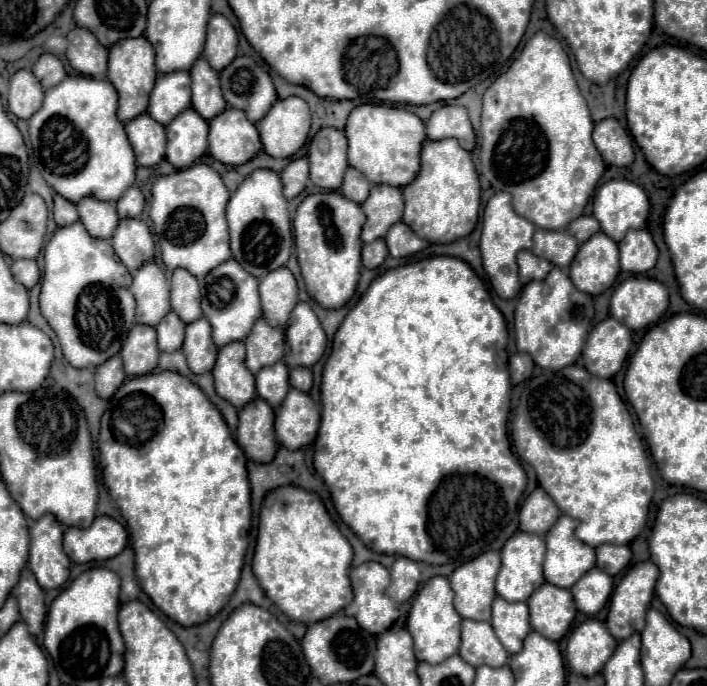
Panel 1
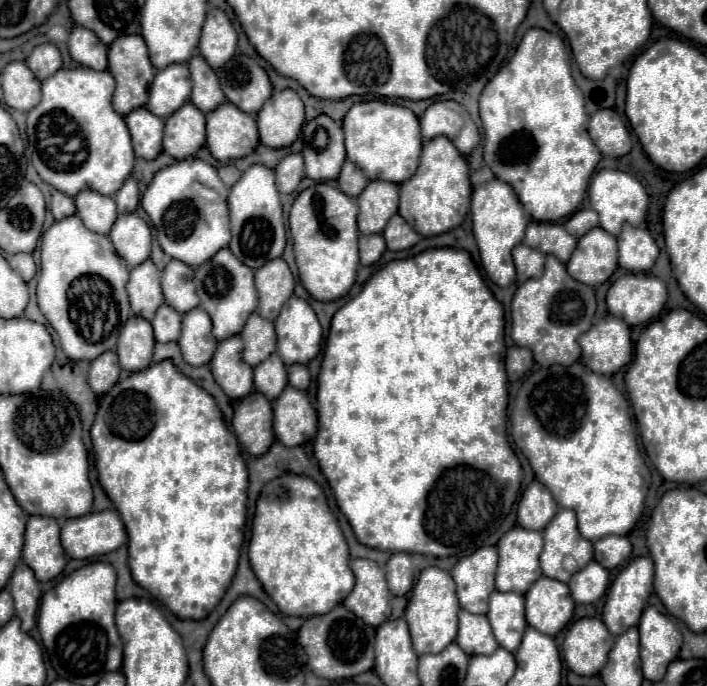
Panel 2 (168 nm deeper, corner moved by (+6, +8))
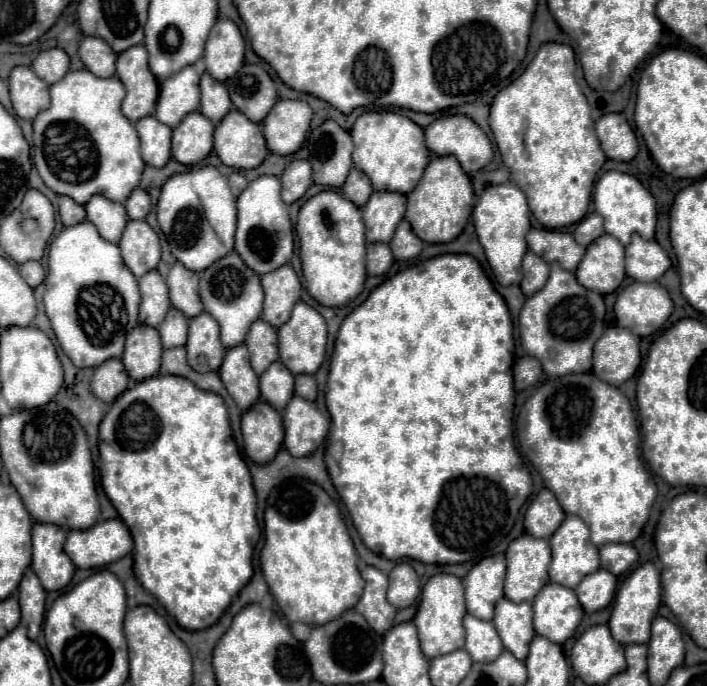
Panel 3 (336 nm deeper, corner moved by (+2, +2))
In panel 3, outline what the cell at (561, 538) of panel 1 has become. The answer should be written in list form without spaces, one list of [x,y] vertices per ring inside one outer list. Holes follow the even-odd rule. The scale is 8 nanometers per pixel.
[[[577,515],[565,517],[549,539],[553,549],[549,577],[553,583],[575,589],[585,575],[599,569],[599,549],[591,543],[589,535],[589,527]]]

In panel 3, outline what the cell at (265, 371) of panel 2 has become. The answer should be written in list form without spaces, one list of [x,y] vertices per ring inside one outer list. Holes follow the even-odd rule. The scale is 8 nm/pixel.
[[[275,361],[263,375],[261,375],[261,397],[273,405],[277,411],[285,409],[289,399],[293,397],[293,375],[281,361]]]

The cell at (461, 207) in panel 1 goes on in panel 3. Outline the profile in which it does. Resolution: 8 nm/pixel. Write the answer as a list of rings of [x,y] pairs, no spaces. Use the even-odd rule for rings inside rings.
[[[433,157],[427,165],[417,189],[407,195],[405,219],[411,223],[413,231],[425,243],[449,243],[467,225],[473,211],[473,187],[469,175],[457,165],[455,157]]]

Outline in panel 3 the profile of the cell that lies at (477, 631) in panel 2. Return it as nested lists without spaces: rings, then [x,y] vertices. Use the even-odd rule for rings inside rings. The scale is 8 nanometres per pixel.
[[[467,615],[463,619],[463,625],[467,631],[465,649],[475,663],[495,661],[503,653],[503,643],[491,621],[483,621],[473,615]]]

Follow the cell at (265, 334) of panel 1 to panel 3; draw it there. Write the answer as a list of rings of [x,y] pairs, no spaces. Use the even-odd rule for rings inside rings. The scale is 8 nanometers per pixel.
[[[257,319],[245,339],[245,345],[251,353],[251,367],[257,375],[261,375],[273,361],[279,359],[277,353],[277,329],[265,325],[265,321]]]

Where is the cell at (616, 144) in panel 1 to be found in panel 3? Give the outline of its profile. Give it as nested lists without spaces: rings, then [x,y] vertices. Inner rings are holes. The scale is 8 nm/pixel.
[[[623,113],[603,115],[601,119],[597,119],[595,131],[599,137],[601,149],[609,159],[631,161],[637,155],[639,151],[637,137]]]

